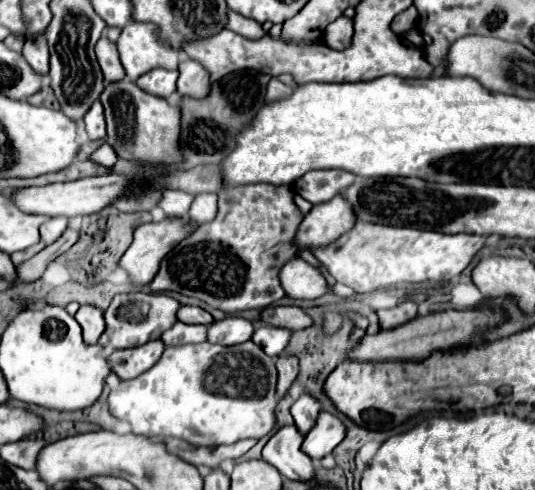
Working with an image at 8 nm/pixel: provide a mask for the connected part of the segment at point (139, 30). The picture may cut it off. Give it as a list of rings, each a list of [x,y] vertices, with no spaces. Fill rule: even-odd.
[[[128,23],[116,41],[126,77],[136,81],[150,69],[178,69],[182,53],[158,41],[156,27],[150,23]]]

